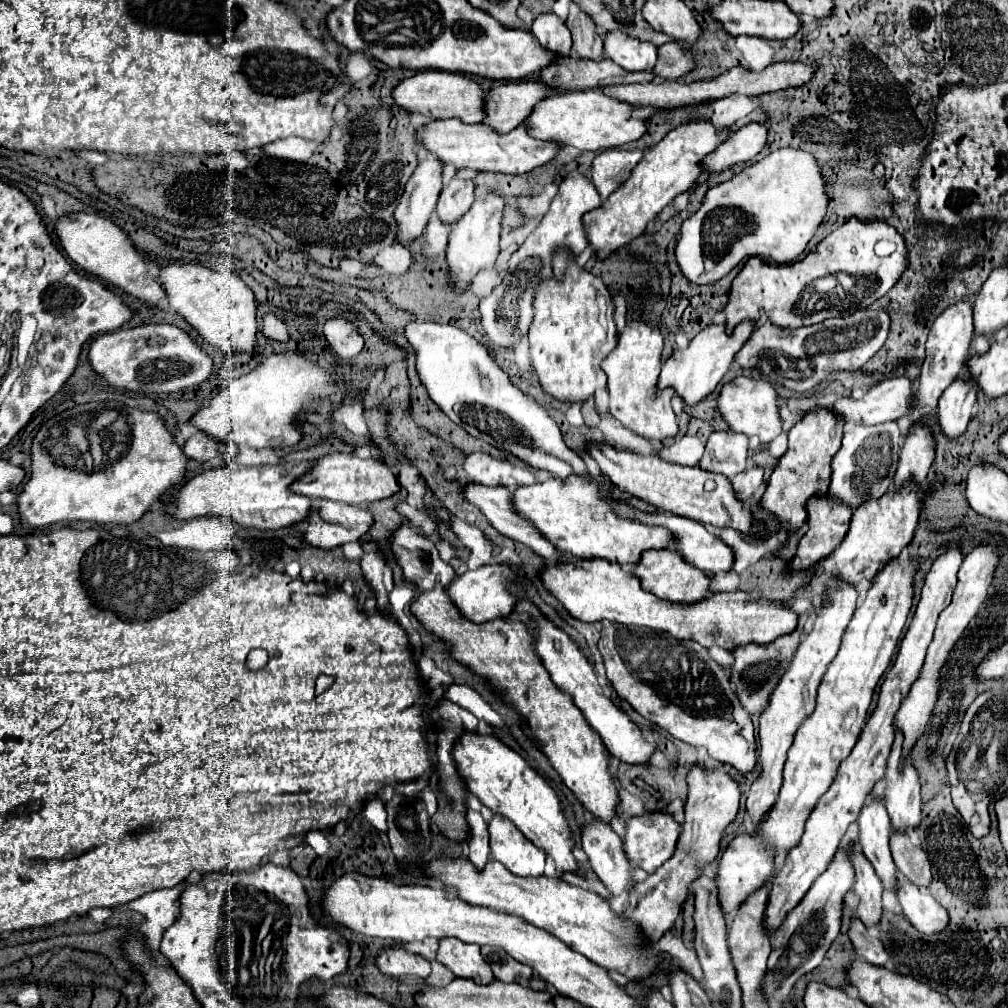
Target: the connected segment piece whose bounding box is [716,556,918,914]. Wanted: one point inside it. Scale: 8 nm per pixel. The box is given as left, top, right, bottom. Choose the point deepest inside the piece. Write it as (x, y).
(827, 736)

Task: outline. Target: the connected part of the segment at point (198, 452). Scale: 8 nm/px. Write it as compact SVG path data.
M196 432L194 436L190 436L184 444L184 454L200 464L204 462L220 462L220 460L228 460L234 462L238 448L234 444L226 444L220 440L214 440L212 436L206 436L204 432Z

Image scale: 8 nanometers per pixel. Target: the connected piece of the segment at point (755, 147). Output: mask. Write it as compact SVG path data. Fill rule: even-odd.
M750 122L730 134L710 156L704 160L704 170L718 174L738 162L752 160L764 146L768 138L768 128L762 122Z

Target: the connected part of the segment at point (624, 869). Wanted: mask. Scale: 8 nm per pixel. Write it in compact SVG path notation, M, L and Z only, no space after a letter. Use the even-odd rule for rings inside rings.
M586 812L586 826L582 832L582 848L590 858L590 864L602 884L612 896L628 890L630 872L628 858L622 850L622 840L602 820Z

